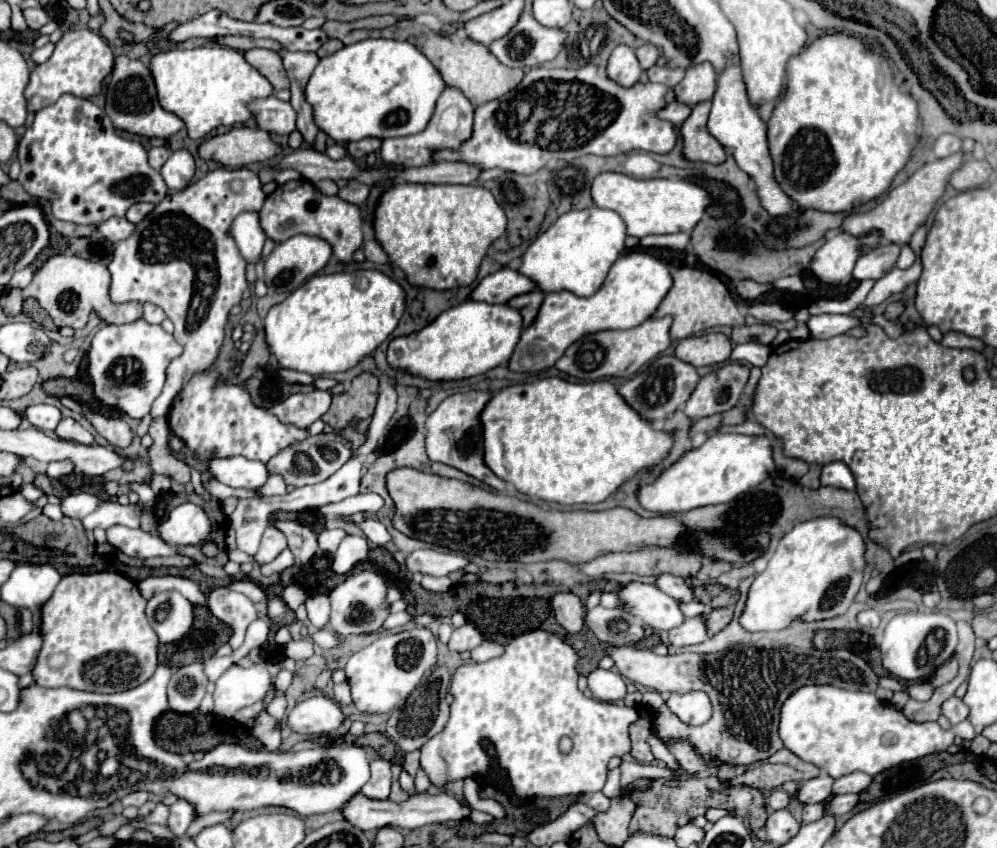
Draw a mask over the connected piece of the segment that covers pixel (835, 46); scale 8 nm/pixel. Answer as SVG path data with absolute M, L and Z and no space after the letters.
M833 34L833 36L823 36L815 42L811 42L799 56L793 56L787 64L787 86L785 86L785 94L783 98L775 104L773 114L767 122L767 138L769 138L769 150L771 150L771 158L773 158L773 166L775 166L775 178L781 184L781 188L785 190L787 196L791 196L791 200L801 208L801 210L821 210L821 212L851 212L857 206L879 198L889 186L891 180L895 178L895 174L907 164L909 154L915 146L915 132L917 132L917 102L901 92L895 82L893 82L893 74L889 68L889 62L873 52L865 52L865 46L845 34Z

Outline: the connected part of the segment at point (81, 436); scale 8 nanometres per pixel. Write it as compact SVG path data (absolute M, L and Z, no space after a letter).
M63 418L59 422L55 434L59 438L73 440L73 442L79 442L79 444L93 444L93 436L89 434L89 430L83 424L79 424L77 420L73 420L73 418Z

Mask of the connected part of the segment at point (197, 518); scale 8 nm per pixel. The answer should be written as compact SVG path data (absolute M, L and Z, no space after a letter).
M185 502L171 510L169 518L159 524L159 532L163 540L175 546L201 544L211 532L211 522L201 506Z

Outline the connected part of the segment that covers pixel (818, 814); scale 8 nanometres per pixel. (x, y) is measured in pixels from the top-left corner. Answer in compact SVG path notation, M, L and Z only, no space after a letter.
M809 804L809 806L803 806L803 824L821 820L823 816L825 816L825 806L823 806L823 804Z

